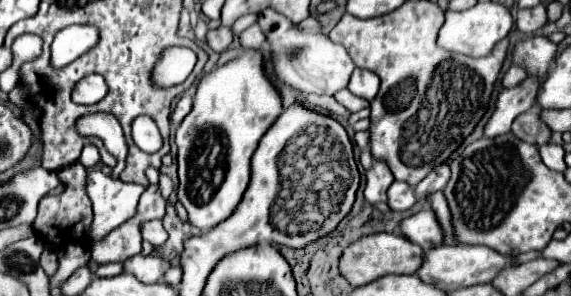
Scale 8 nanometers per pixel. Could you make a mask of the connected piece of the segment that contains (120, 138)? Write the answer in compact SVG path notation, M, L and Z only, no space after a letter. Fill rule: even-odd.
M102 111L88 113L76 121L76 131L82 137L98 137L104 141L109 153L117 159L111 177L118 179L122 169L125 168L128 153L128 146L118 119L110 113L102 113Z

